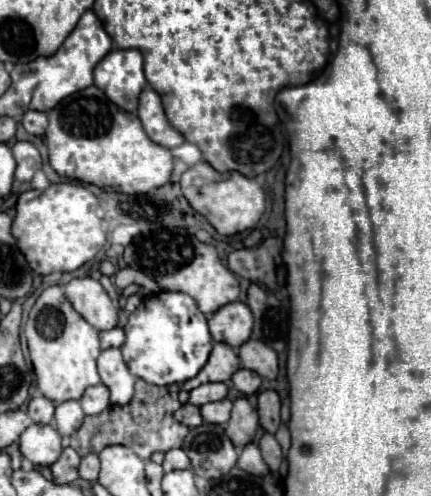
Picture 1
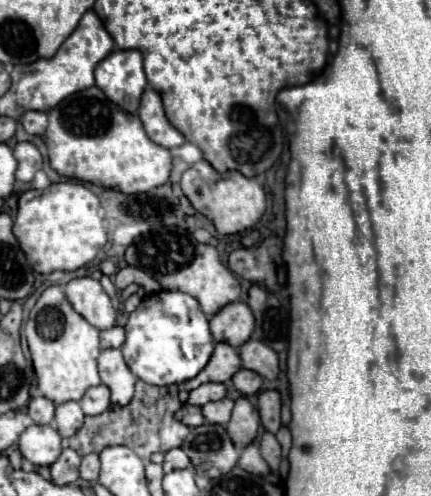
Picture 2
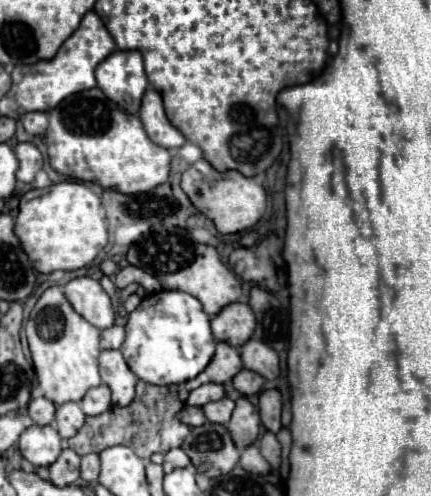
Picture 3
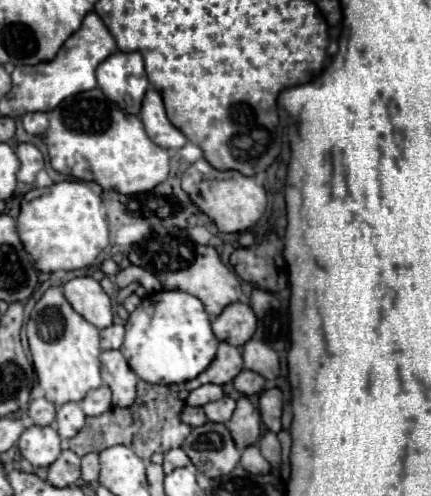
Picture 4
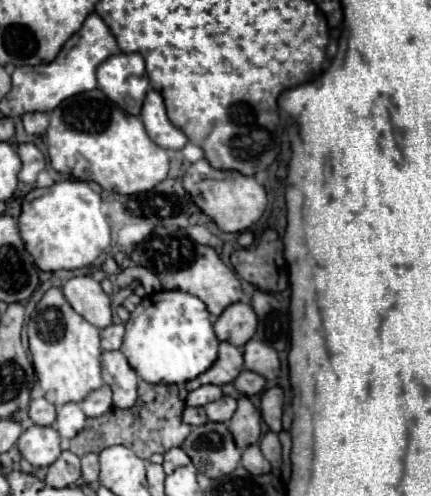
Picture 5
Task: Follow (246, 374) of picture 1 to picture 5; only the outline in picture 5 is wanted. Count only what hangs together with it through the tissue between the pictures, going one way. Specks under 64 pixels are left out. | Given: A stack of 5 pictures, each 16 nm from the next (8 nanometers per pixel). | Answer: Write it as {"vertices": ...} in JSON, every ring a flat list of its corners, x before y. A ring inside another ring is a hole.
{"vertices":[[242,370,240,376,234,380,234,388,244,394,244,396,254,396,254,394,260,394,264,392,266,388,266,380,256,374,256,372,248,372,248,370]]}

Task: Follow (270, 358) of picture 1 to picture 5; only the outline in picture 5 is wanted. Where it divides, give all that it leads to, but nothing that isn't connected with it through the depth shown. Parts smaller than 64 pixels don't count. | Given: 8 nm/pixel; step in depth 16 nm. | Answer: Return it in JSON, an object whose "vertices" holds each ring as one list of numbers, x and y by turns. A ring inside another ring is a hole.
{"vertices":[[250,340,244,346,244,368,252,370,266,380,274,380,280,374,278,352,260,340]]}

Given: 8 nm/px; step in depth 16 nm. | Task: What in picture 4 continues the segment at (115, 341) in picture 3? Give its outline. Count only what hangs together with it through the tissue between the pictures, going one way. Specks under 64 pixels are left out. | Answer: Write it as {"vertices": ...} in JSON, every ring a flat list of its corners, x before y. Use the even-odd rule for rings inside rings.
{"vertices":[[112,324,104,330,100,330,100,340,102,340,102,350,118,350,124,340,124,326]]}

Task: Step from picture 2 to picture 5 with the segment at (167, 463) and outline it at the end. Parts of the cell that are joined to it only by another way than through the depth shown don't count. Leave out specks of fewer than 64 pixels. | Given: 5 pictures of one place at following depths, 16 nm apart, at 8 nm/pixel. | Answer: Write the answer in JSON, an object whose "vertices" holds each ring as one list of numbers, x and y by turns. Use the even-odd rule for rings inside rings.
{"vertices":[[172,448,172,450,168,450,168,452,164,454,164,472,170,474,170,472,174,472,176,468,186,466,188,462,190,462,190,458,186,456,186,452,184,452,182,448]]}

